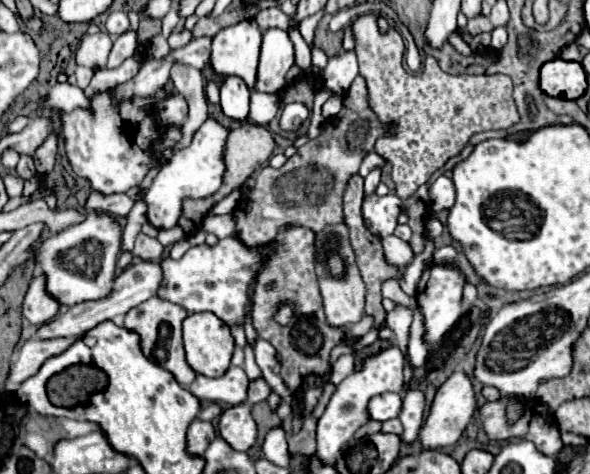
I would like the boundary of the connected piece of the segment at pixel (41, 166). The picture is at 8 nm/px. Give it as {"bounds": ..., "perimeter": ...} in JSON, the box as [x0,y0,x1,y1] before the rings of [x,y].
{"bounds":[34,133,58,175],"perimeter":[[[52,133],[52,135],[34,151],[36,171],[40,171],[42,175],[46,175],[46,173],[52,171],[54,159],[56,159],[56,147],[58,147],[58,135]]]}

